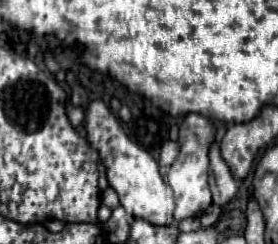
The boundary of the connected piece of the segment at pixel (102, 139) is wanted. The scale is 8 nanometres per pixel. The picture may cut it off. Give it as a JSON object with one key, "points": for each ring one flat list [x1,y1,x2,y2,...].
{"points":[[102,101,90,103,86,111,86,131,88,131,90,145,100,153,100,159,106,165,108,183,118,193,120,205,126,209,126,213,130,213,132,217,144,219,150,225,160,225,160,227,174,225,176,221,172,217,174,213,172,189,168,189,168,185,164,183,158,171,158,163,146,149,138,147,136,143,128,139,116,115,112,115,110,109]]}

